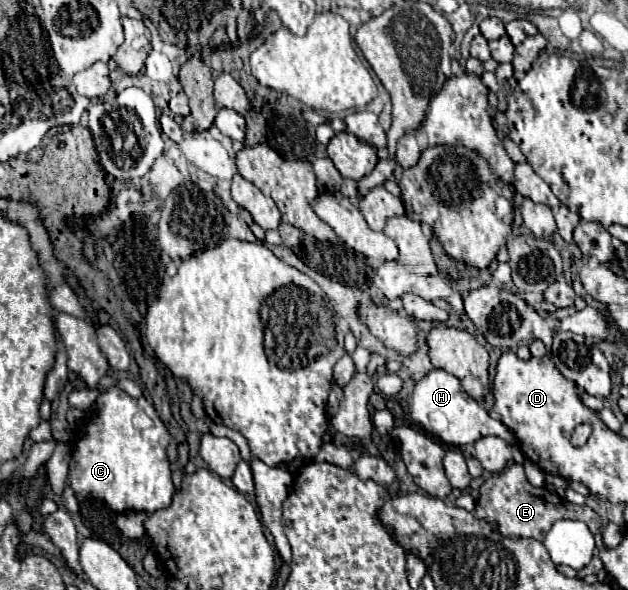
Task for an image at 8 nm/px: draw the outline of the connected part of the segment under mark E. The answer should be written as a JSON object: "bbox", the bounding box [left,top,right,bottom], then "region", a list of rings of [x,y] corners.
{"bbox":[475,463,601,541],"region":[[[511,463],[501,473],[493,473],[479,491],[479,501],[475,505],[475,517],[489,521],[495,525],[495,529],[505,537],[525,537],[525,539],[537,539],[543,541],[551,525],[559,519],[579,519],[587,523],[587,527],[597,533],[601,527],[599,515],[587,507],[587,505],[573,505],[559,497],[555,491],[549,491],[545,487],[531,487],[521,463]]]}

